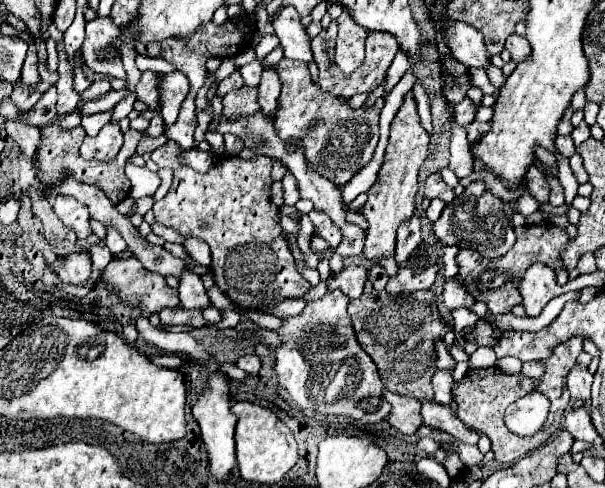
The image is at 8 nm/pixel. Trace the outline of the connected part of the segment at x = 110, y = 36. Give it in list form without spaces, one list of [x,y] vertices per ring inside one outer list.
[[[96,18],[92,22],[86,22],[86,40],[82,44],[82,54],[90,70],[126,80],[122,58],[120,56],[110,58],[110,54],[118,52],[114,48],[118,36],[120,28],[108,18]]]

